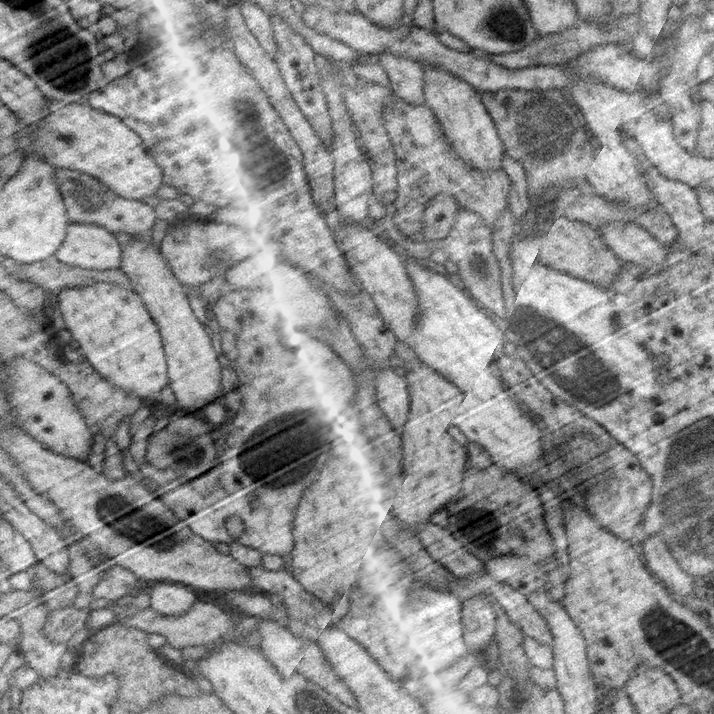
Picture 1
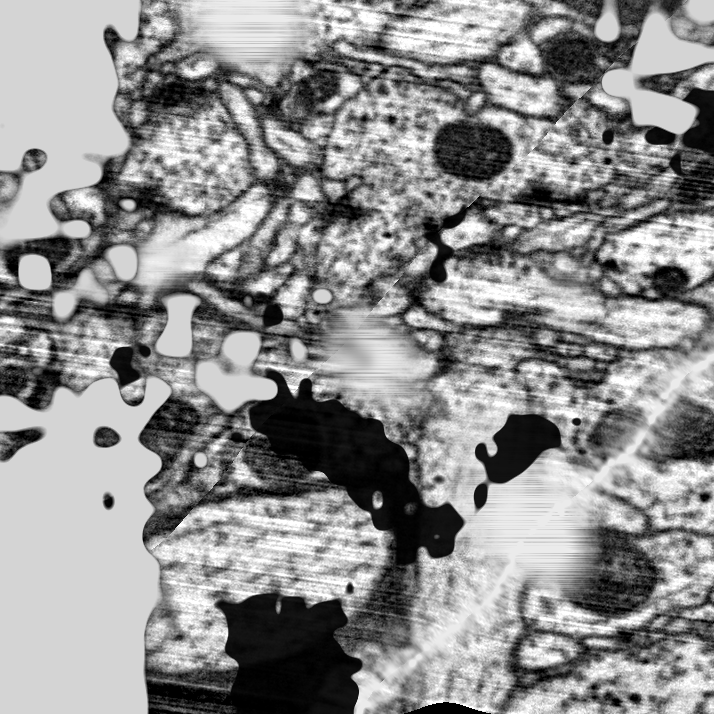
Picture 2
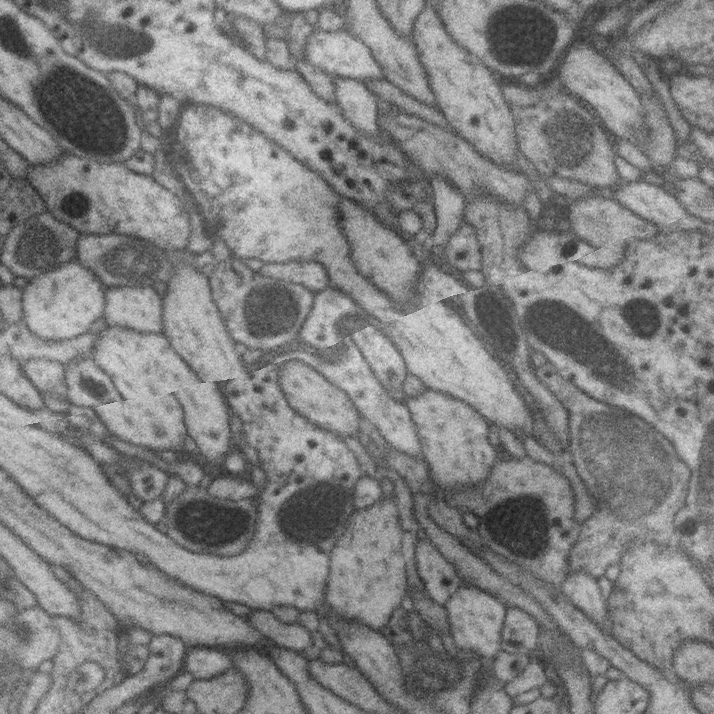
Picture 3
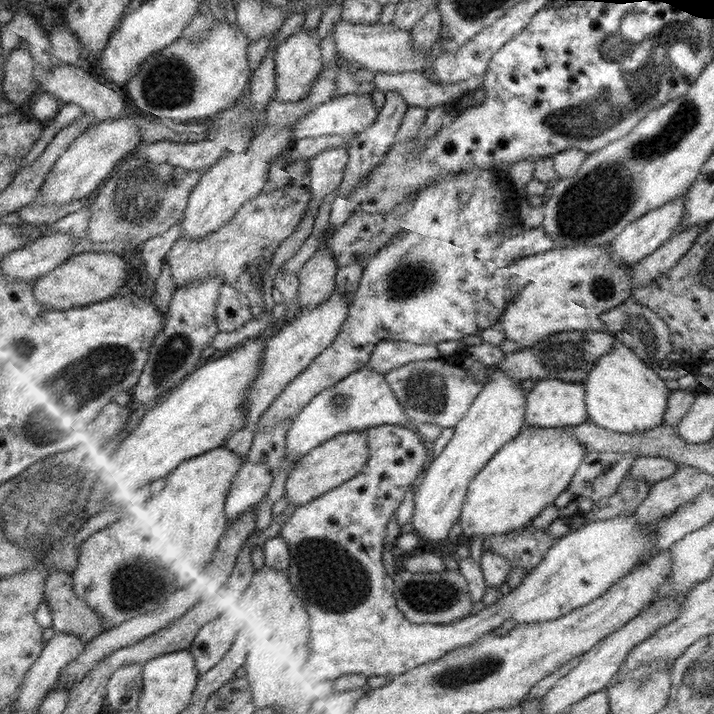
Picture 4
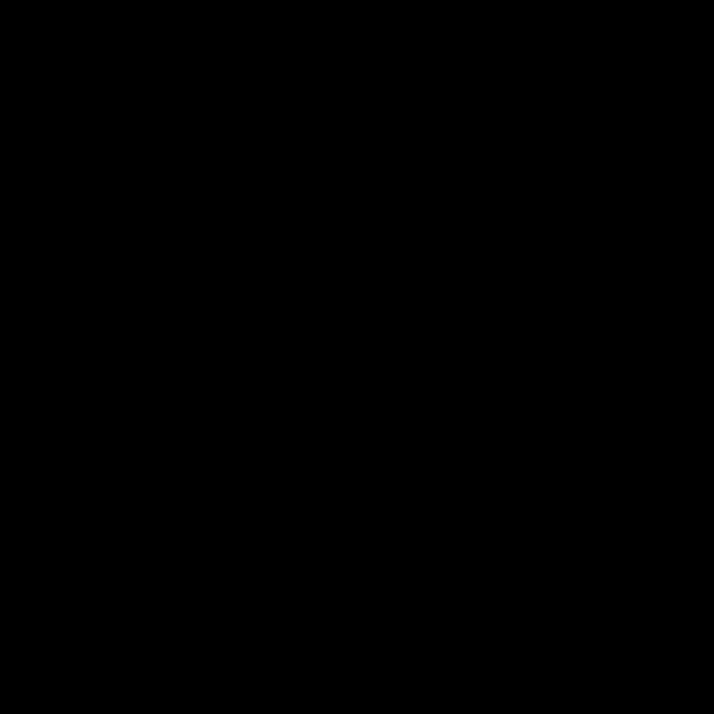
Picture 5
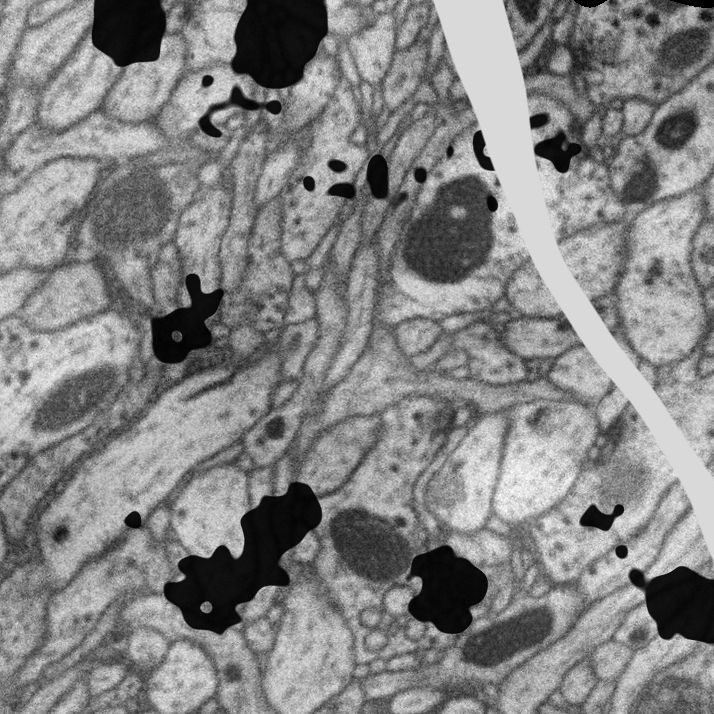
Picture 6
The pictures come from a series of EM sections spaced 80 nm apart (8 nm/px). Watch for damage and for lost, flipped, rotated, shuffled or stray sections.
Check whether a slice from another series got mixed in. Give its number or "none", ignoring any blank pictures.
2

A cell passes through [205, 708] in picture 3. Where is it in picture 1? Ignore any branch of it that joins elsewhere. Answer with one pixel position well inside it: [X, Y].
[205, 624]

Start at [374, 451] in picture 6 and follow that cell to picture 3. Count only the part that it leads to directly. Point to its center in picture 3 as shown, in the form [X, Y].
[311, 477]

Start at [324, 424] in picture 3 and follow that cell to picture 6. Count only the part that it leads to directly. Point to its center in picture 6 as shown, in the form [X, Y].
[334, 454]

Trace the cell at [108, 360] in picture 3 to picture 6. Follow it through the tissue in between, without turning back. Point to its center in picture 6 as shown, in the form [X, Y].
[546, 445]

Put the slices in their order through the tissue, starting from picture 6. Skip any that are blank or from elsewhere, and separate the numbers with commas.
6, 1, 4, 3

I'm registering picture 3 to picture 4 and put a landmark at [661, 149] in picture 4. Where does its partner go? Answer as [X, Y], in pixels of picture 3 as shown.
[30, 60]

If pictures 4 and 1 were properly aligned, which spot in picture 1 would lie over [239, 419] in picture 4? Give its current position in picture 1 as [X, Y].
[405, 326]

